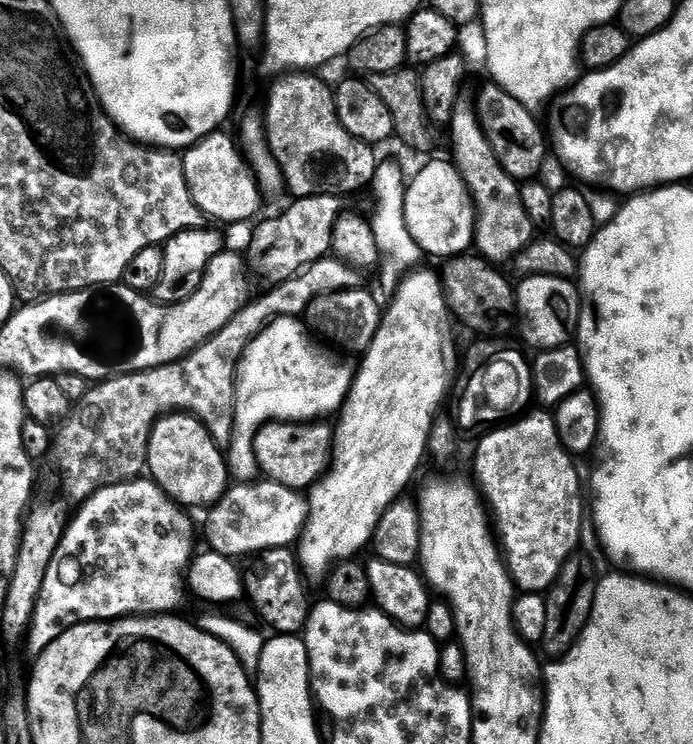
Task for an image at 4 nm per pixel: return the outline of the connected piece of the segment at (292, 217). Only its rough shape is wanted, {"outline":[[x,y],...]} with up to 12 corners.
{"outline":[[340,196],[299,197],[281,220],[251,235],[268,248],[270,284],[332,250]]}

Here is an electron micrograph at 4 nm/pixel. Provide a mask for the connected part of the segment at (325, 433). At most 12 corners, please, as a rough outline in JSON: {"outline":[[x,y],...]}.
{"outline":[[269,421],[260,470],[297,492],[325,473],[333,427]]}

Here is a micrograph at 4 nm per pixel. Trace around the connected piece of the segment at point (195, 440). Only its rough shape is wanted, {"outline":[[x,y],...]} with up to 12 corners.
{"outline":[[161,415],[147,475],[185,509],[230,488],[222,448],[200,420]]}

